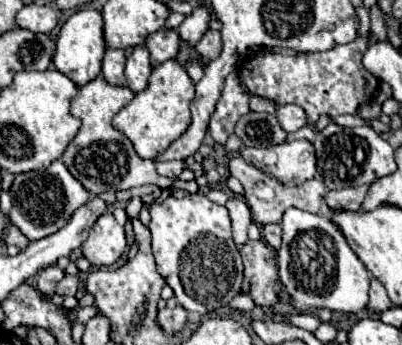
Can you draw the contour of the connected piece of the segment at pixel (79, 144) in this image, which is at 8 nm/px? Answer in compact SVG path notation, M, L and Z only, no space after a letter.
M97 76L95 80L87 82L85 86L79 86L77 96L71 100L71 114L81 118L83 124L79 128L79 134L73 138L73 142L63 152L63 162L67 164L69 172L93 194L101 194L105 190L129 190L145 184L169 188L171 180L163 178L155 172L155 164L151 160L143 160L133 144L113 126L113 116L133 100L133 90L129 86L111 86L103 76Z

